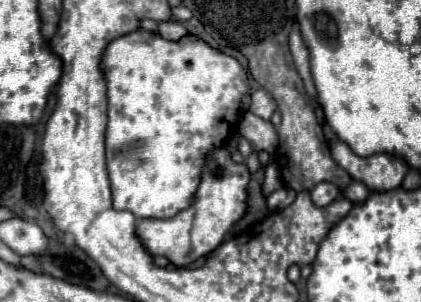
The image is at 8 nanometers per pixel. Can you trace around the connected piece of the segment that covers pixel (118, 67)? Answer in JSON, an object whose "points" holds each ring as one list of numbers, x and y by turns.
{"points":[[145,29,113,39,103,51,101,67,107,83,109,121,105,155,113,207,131,211,137,219,171,219,171,215,177,215,183,207,191,207,205,157,215,147,223,147,235,135,239,119,243,117,241,99,251,91,247,73,235,57,213,49,197,35,187,33,187,39,171,43,169,39]]}

